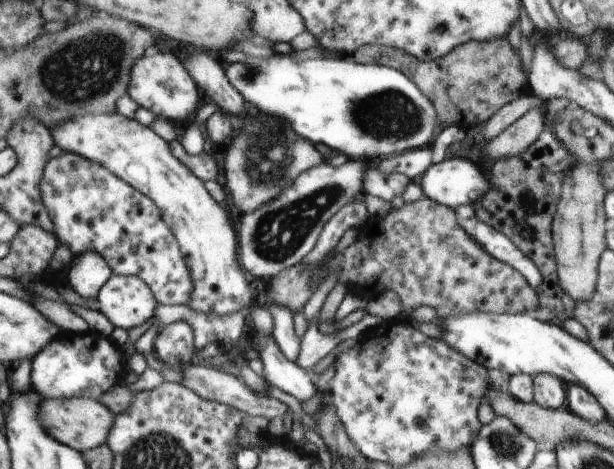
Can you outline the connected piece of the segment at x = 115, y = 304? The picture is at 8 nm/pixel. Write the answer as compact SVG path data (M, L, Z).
M114 275L97 298L99 311L115 326L137 328L149 322L160 304L154 290L137 275Z

